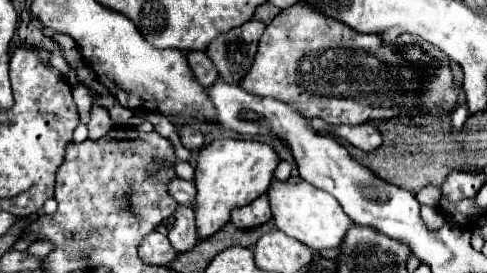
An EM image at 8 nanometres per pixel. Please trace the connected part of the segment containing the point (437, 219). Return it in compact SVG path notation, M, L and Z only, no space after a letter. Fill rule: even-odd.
M421 207L421 217L425 217L425 225L429 225L429 229L437 229L437 225L445 223L443 213L439 215L439 209L435 207Z

